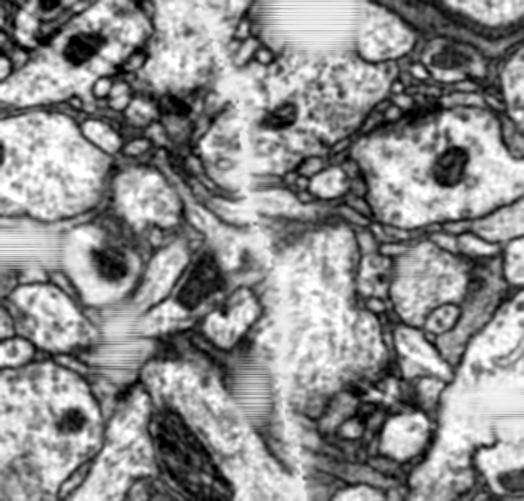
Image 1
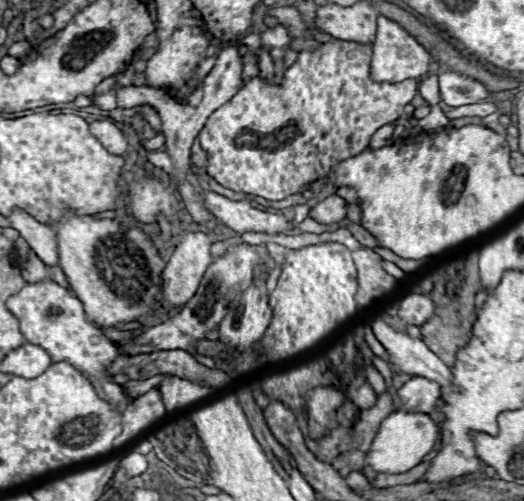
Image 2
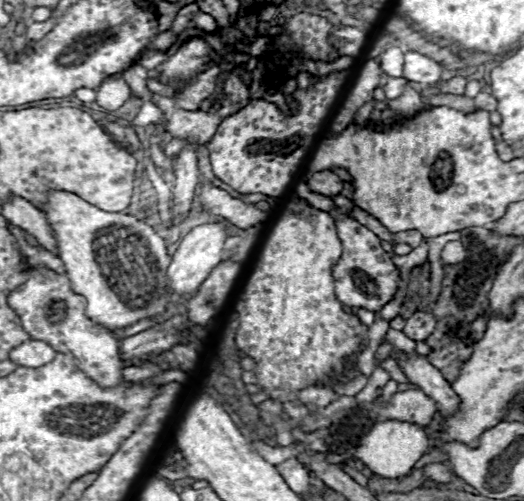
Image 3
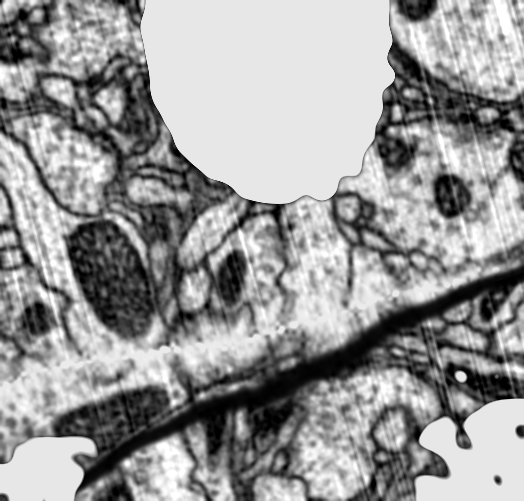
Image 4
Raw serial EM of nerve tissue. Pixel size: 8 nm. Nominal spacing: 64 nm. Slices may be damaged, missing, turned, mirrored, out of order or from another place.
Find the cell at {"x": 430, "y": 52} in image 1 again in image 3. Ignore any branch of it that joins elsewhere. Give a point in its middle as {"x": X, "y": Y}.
{"x": 419, "y": 69}

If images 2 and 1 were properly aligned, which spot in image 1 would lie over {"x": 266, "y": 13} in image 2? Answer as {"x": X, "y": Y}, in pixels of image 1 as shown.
{"x": 254, "y": 10}

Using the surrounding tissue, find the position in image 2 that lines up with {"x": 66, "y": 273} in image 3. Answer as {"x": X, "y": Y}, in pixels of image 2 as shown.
{"x": 59, "y": 277}

